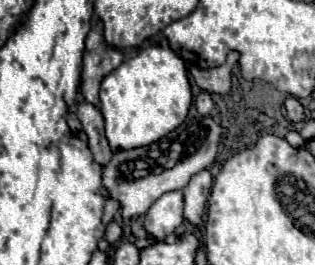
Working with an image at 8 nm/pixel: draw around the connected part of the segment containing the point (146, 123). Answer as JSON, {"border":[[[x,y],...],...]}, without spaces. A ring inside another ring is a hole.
{"border":[[[148,45],[110,72],[100,86],[100,112],[106,122],[106,138],[112,150],[130,150],[152,144],[172,132],[188,116],[192,90],[180,56],[168,46]]]}

